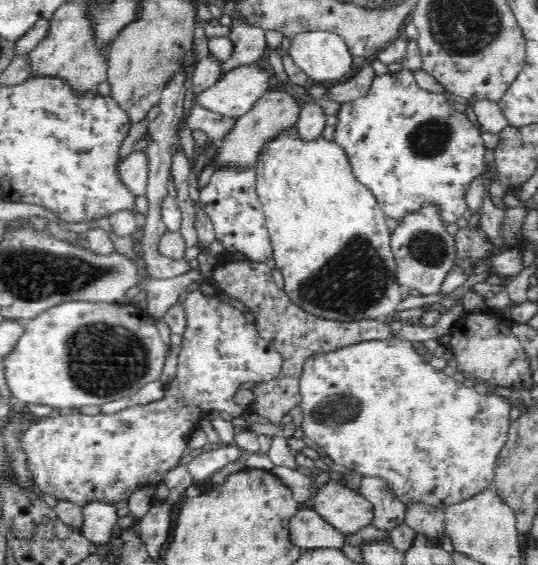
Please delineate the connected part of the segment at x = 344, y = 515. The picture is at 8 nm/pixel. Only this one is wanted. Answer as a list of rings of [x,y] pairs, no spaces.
[[[332,482],[315,490],[316,494],[310,500],[312,508],[346,536],[372,524],[373,504],[359,491]]]

